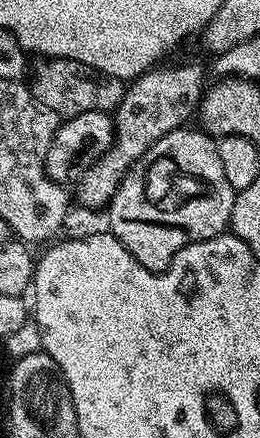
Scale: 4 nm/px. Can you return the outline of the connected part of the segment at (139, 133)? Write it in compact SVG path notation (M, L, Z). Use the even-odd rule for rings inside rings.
M179 64L176 68L156 66L136 76L126 85L123 100L113 113L115 141L96 164L79 177L73 196L87 208L106 209L113 194L121 186L125 174L165 134L184 127L196 115L203 99L203 68L199 64Z

